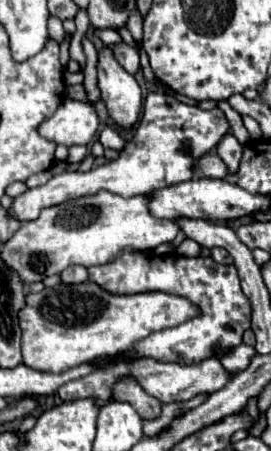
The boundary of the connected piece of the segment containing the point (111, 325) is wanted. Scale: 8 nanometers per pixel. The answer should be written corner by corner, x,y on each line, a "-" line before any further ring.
93,282
59,284
37,294
29,292
25,308
19,312
23,364
41,372
65,372
83,362
129,350
151,332
177,326
193,316
199,316
195,304
163,292
115,296

